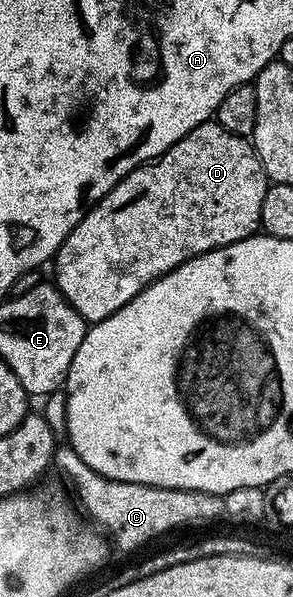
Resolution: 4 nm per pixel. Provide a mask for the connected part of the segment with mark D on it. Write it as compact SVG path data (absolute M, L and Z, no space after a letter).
M216 120L200 124L160 157L143 162L131 174L121 178L86 213L53 259L53 281L86 323L104 320L112 316L112 312L124 308L124 304L145 286L189 258L259 233L267 189L268 179L262 162L245 137L226 131Z

